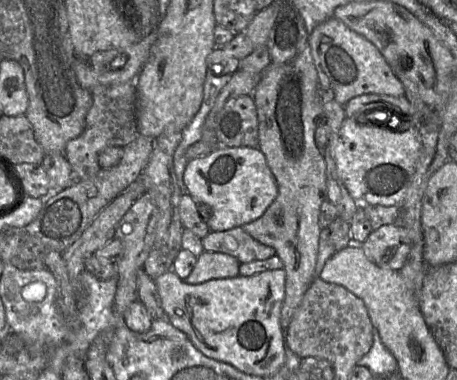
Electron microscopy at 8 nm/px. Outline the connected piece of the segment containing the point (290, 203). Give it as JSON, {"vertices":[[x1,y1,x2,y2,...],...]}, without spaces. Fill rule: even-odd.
{"vertices":[[309,43,291,61,286,63,270,63,262,73,252,97,254,99,259,131,258,148,266,157,278,185,278,195,266,212,257,220,242,226,246,233,262,244,275,250,276,255,283,262,286,273,285,295,280,314,280,324,283,331,289,326,294,312,300,305,304,294,314,279,314,269,318,254,318,243,322,228,319,215,322,203,327,199,326,162,323,150,315,142,317,126,325,122,323,99,320,94,320,84,314,65]]}

